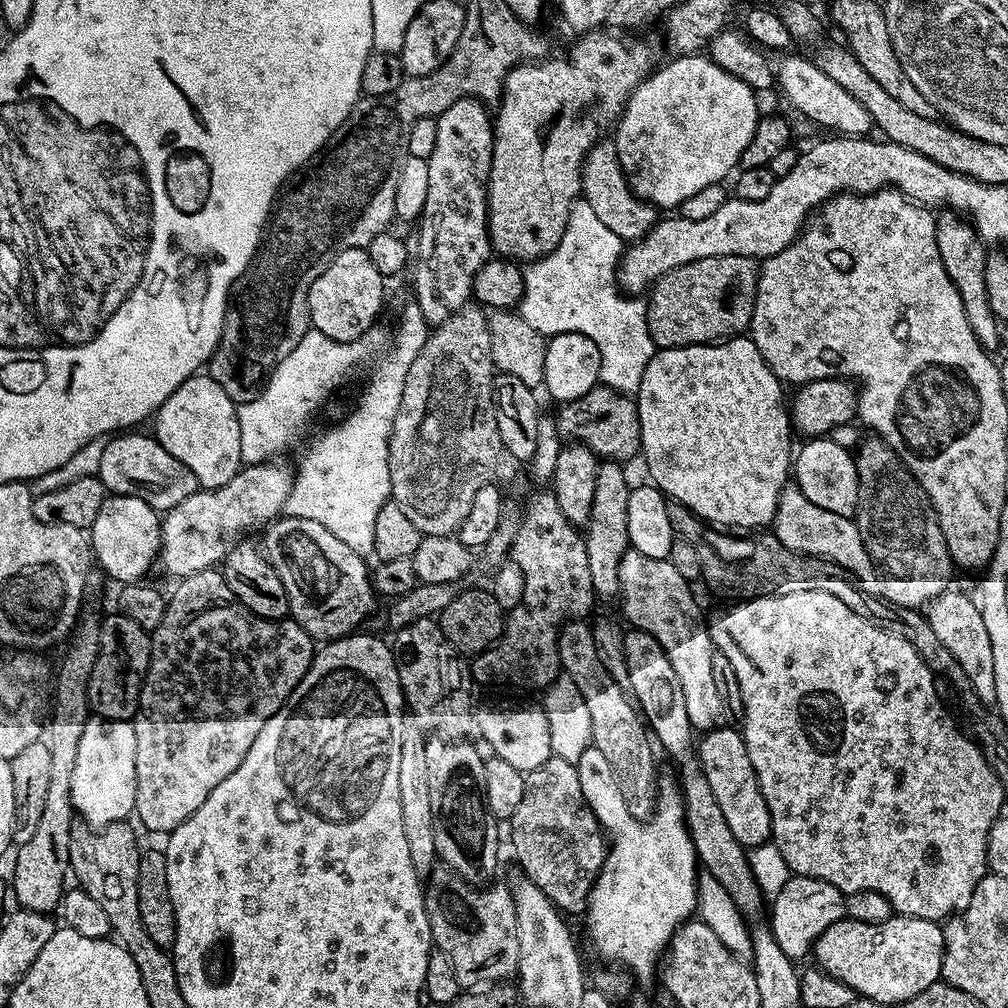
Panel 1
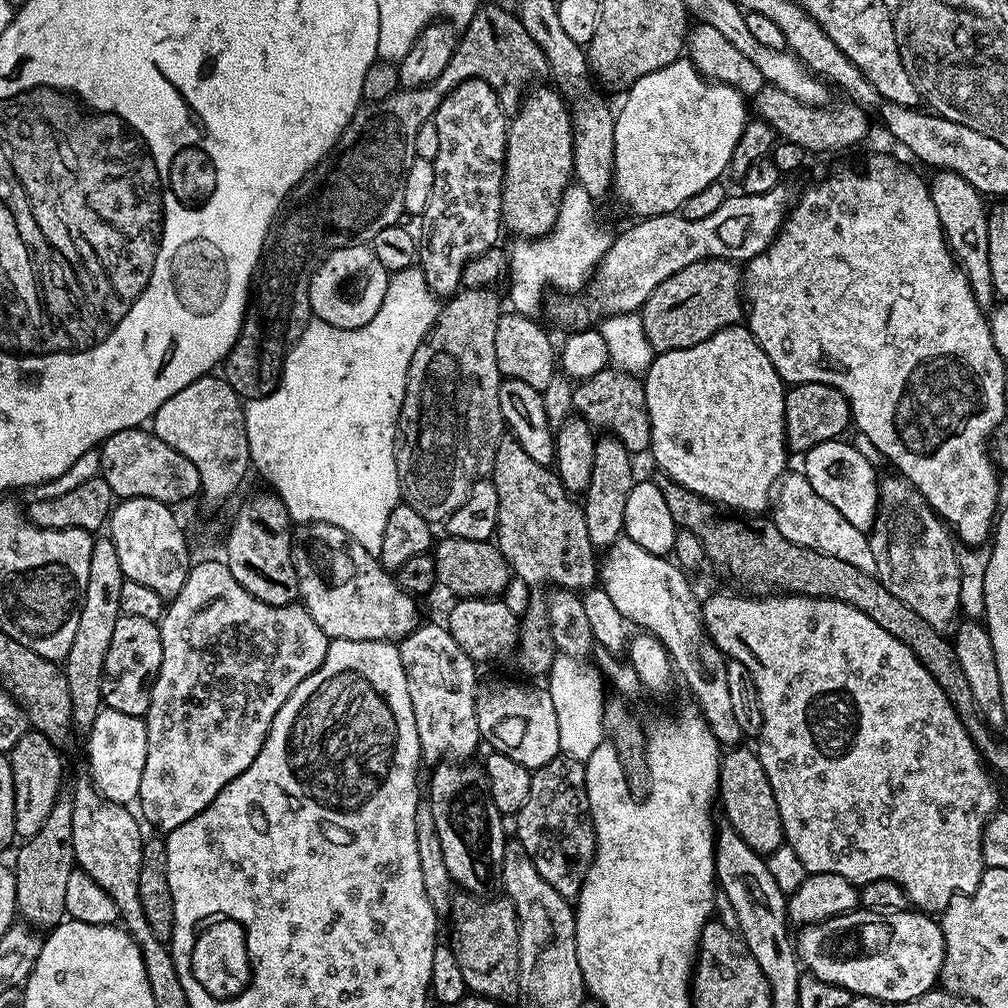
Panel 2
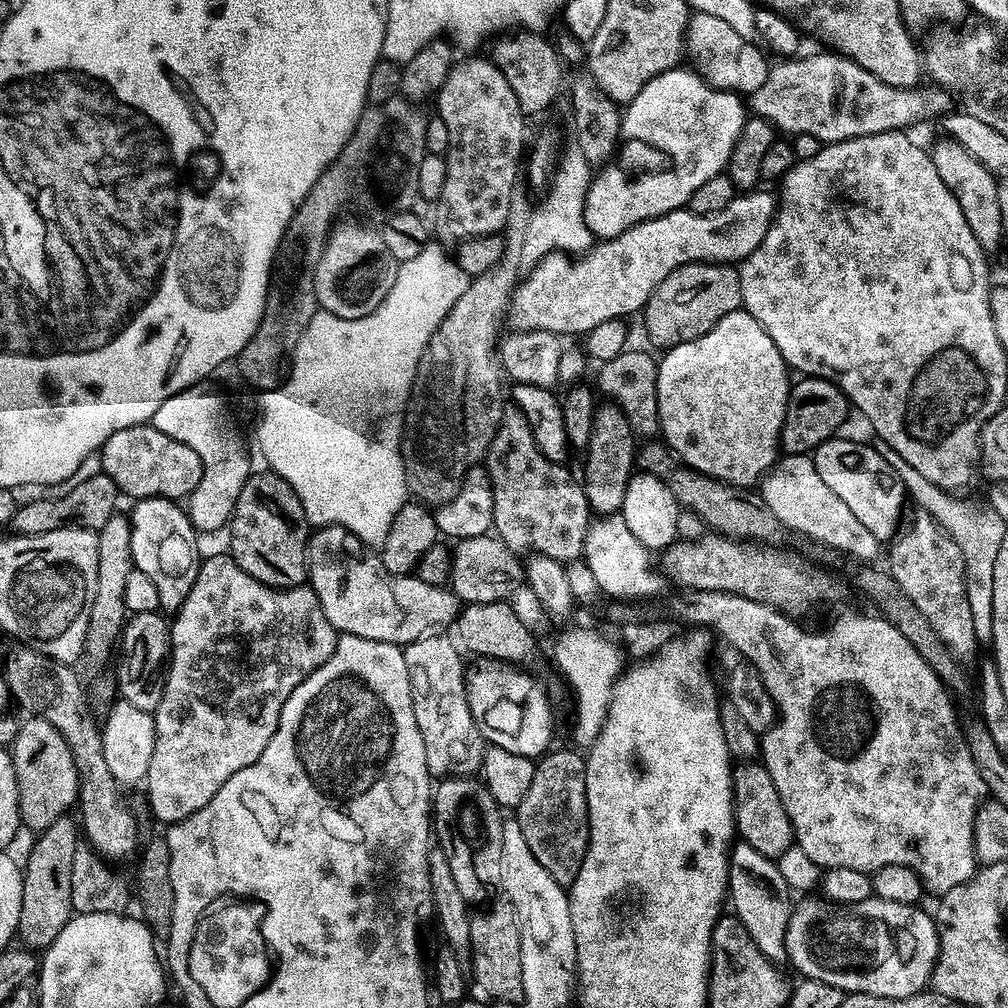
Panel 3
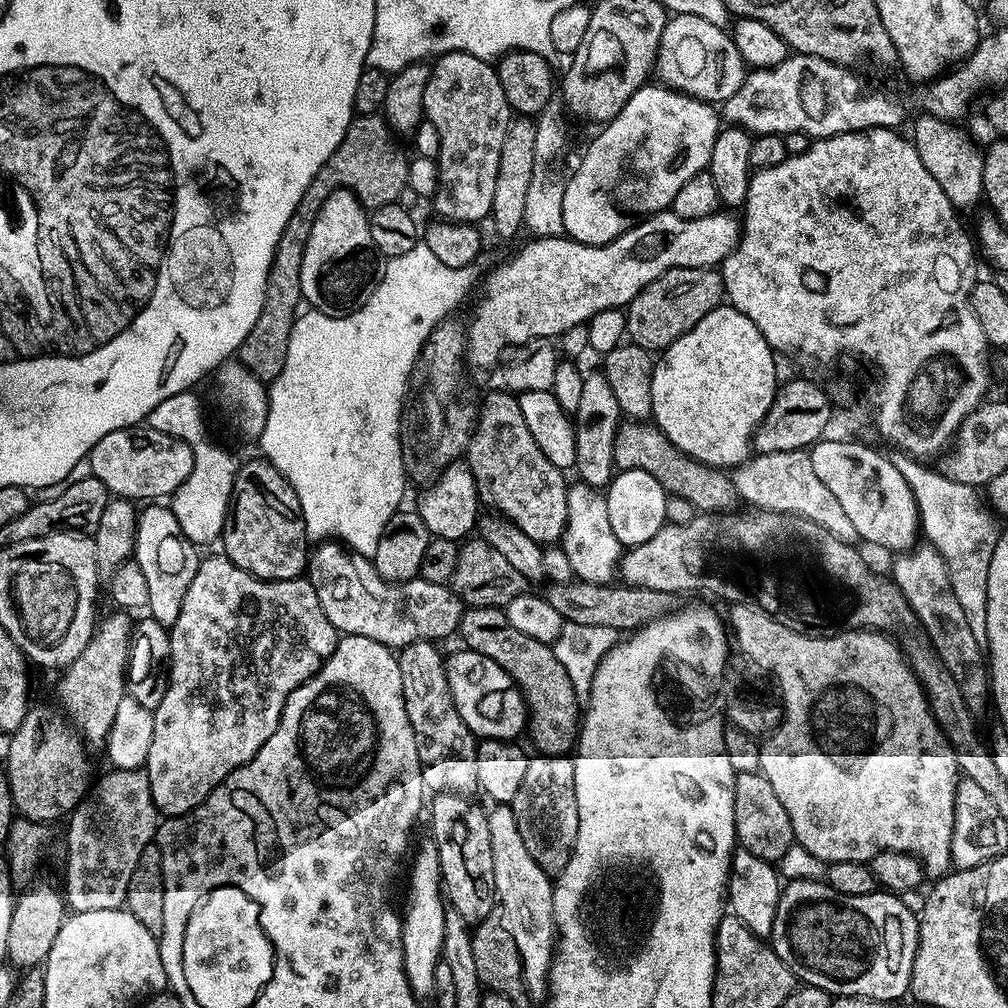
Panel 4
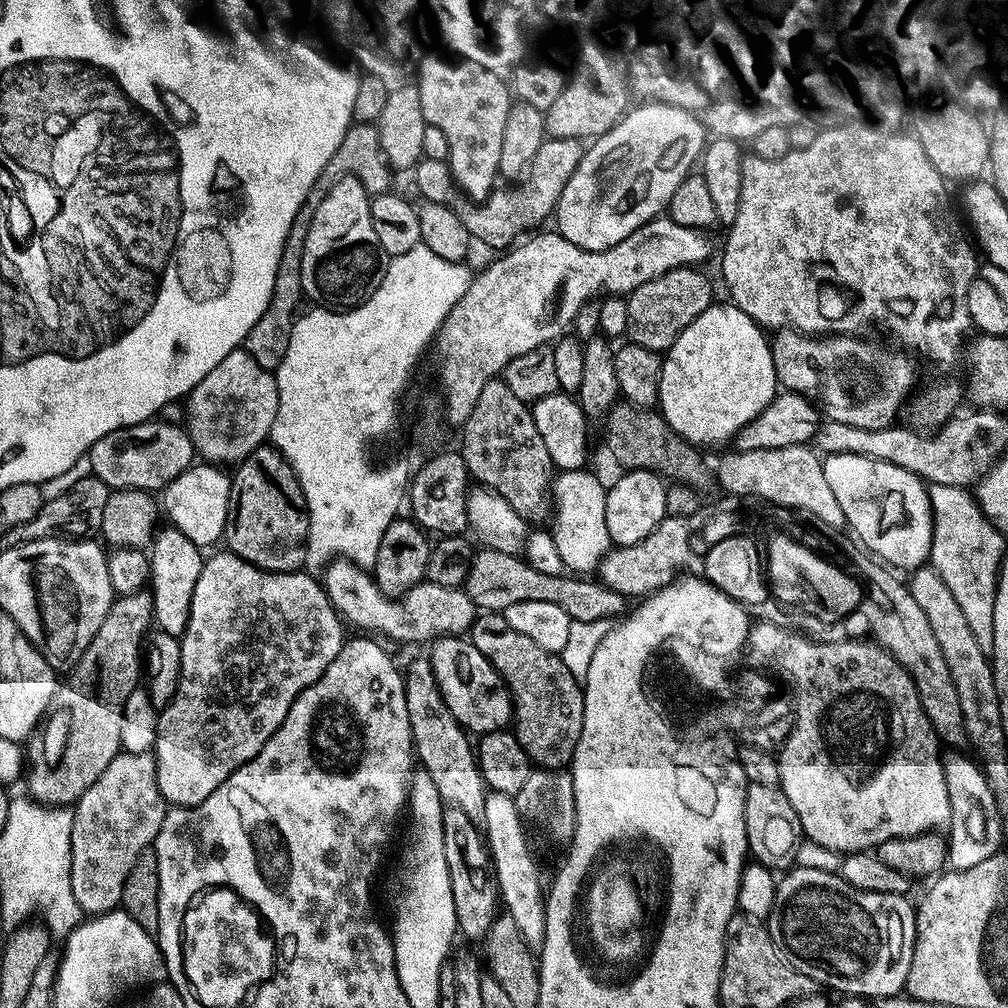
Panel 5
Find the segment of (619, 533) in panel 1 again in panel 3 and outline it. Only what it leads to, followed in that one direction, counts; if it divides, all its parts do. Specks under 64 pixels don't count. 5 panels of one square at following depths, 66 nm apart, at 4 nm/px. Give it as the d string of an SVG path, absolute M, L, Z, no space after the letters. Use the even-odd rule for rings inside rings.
M604 402L592 413L592 425L588 435L588 444L582 449L584 455L584 484L582 491L587 507L596 514L612 514L617 511L624 497L624 490L634 475L634 458L630 456L628 446L630 429L623 413L615 410L613 405Z

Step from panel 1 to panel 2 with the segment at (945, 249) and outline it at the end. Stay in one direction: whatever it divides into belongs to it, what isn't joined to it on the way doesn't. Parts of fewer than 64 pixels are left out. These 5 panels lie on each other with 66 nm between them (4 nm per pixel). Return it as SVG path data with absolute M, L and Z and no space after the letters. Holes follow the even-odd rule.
M937 171L933 180L930 180L930 191L932 193L932 201L934 202L934 210L938 210L938 222L944 231L944 241L948 243L948 249L952 251L952 258L956 261L960 269L966 274L968 285L977 303L981 309L988 310L993 307L994 293L992 291L992 283L990 282L990 254L988 253L988 212L984 203L985 197L974 186L970 186L970 182L966 182L966 178L962 178L953 172Z

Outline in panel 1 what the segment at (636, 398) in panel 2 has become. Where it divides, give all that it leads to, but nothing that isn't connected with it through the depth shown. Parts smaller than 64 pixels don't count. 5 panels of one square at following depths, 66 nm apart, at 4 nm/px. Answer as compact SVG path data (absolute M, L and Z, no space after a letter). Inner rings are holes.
M595 386L580 400L565 403L560 410L560 413L555 413L554 419L559 435L565 441L576 441L585 444L600 458L620 458L616 456L632 456L640 452L640 423L636 413L635 399L615 392L612 388Z

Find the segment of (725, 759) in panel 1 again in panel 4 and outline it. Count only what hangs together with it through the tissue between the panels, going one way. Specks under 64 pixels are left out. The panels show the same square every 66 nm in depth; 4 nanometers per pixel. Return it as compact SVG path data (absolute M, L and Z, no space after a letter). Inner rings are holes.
M760 772L742 773L736 777L736 785L734 790L734 814L732 815L731 827L736 833L736 839L739 847L743 851L754 854L758 858L769 862L778 862L794 847L794 837L792 835L792 823L790 822L790 814L786 814L786 806L782 806L782 802L778 798L778 794L774 794L774 786L770 786L770 782Z

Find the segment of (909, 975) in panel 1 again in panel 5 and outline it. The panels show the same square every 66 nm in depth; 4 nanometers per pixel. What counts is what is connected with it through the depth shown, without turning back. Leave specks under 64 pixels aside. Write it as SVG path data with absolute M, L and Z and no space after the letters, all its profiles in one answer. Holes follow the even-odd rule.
M796 866L785 871L783 876L777 883L776 901L772 907L775 919L780 919L779 935L782 940L784 935L783 943L786 948L788 943L787 951L793 957L801 956L805 960L803 963L814 973L817 985L824 987L825 984L852 998L898 996L905 991L916 941L916 909L907 895L858 890L839 874L826 870Z

